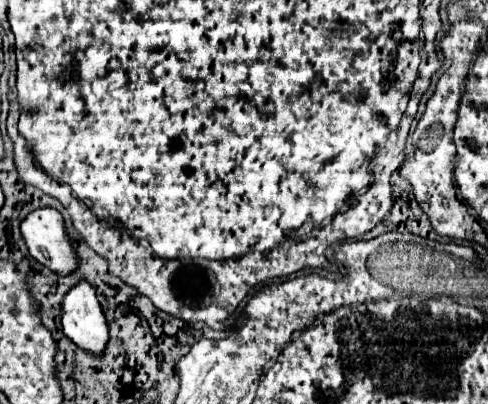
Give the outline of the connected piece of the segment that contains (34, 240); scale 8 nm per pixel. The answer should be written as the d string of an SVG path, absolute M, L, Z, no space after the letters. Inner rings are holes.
M37 208L21 222L21 236L31 256L53 272L69 274L77 266L77 254L63 228L63 216L55 208Z

